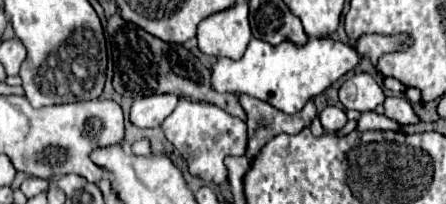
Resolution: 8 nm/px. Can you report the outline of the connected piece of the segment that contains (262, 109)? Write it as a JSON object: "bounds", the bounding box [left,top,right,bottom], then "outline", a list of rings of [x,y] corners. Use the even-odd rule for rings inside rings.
{"bounds":[240,95,318,159],"outline":[[[242,95],[240,105],[244,107],[244,111],[248,115],[248,121],[246,121],[248,151],[246,151],[246,155],[252,159],[270,141],[270,133],[272,133],[272,137],[276,137],[278,133],[292,133],[292,135],[300,133],[302,129],[310,127],[310,123],[314,121],[314,115],[318,115],[318,113],[314,113],[312,101],[308,101],[304,105],[304,109],[294,115],[286,115],[286,113],[278,111],[276,107],[270,109],[270,103],[264,103],[250,95]]]}

